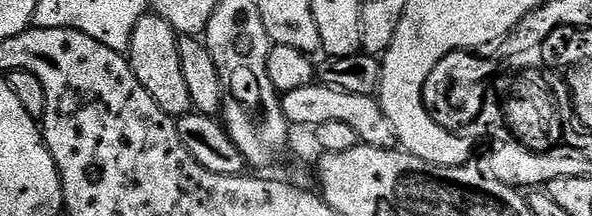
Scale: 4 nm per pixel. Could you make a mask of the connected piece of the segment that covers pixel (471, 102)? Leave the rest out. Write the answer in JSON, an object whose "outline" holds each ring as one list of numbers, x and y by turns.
{"outline":[[453,51,447,57,443,57,438,65,435,65,431,73,428,74,427,81,424,82,423,101,428,115,438,125,454,133,460,129,467,129,471,121,478,115,478,110,482,108,485,92,484,86,481,87,479,85,485,82,497,69,493,60,477,55,480,54,467,51]]}

